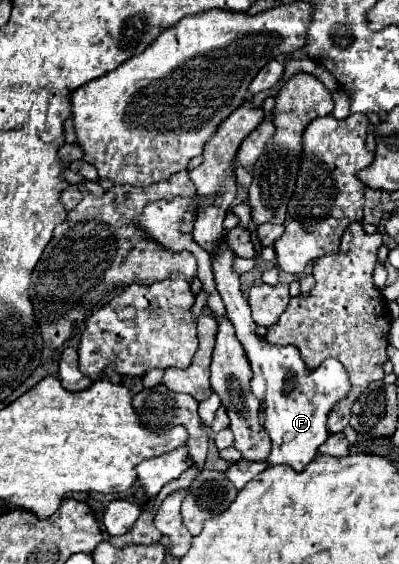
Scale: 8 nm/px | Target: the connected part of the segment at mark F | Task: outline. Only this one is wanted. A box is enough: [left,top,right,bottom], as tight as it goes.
[210,236,350,490]

